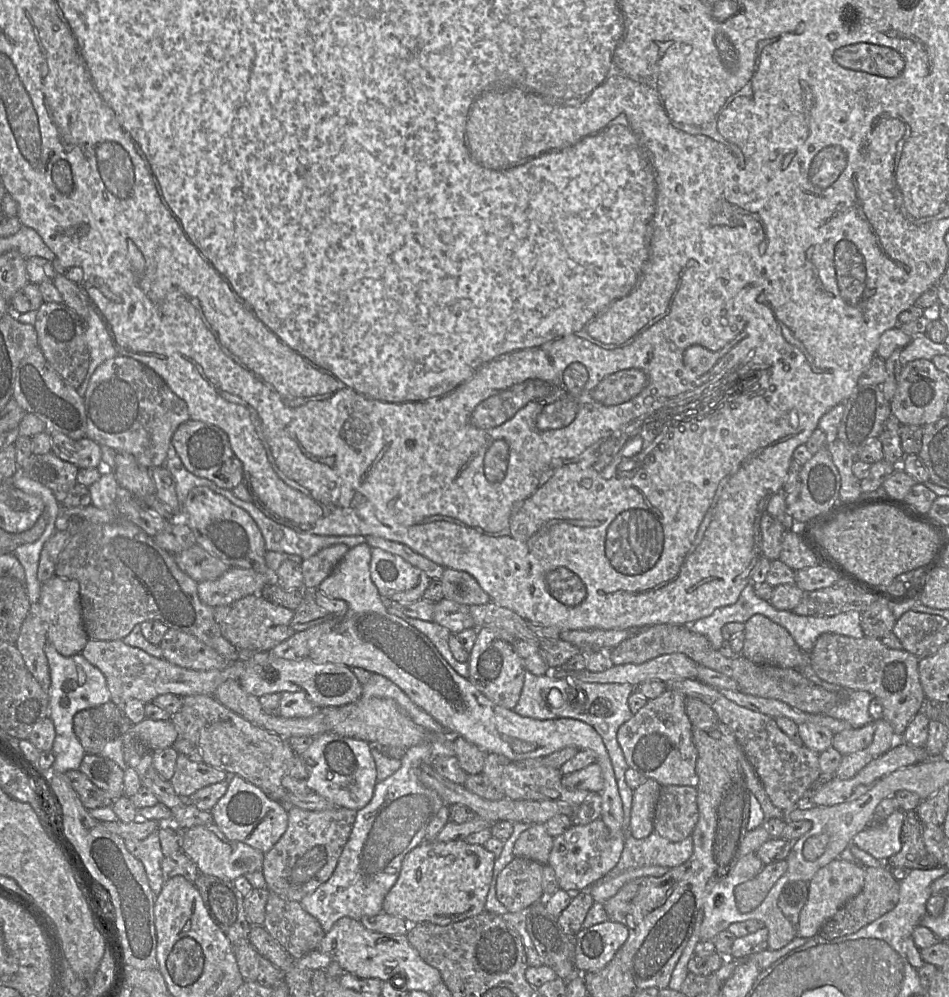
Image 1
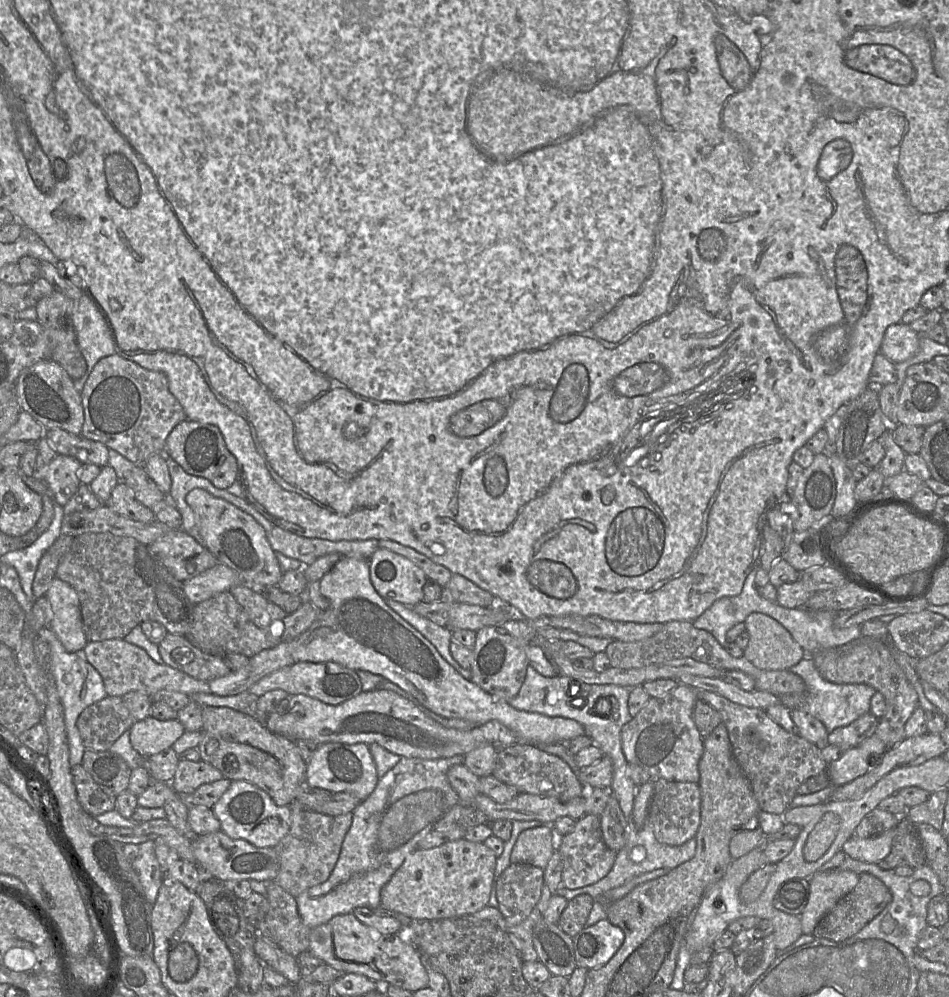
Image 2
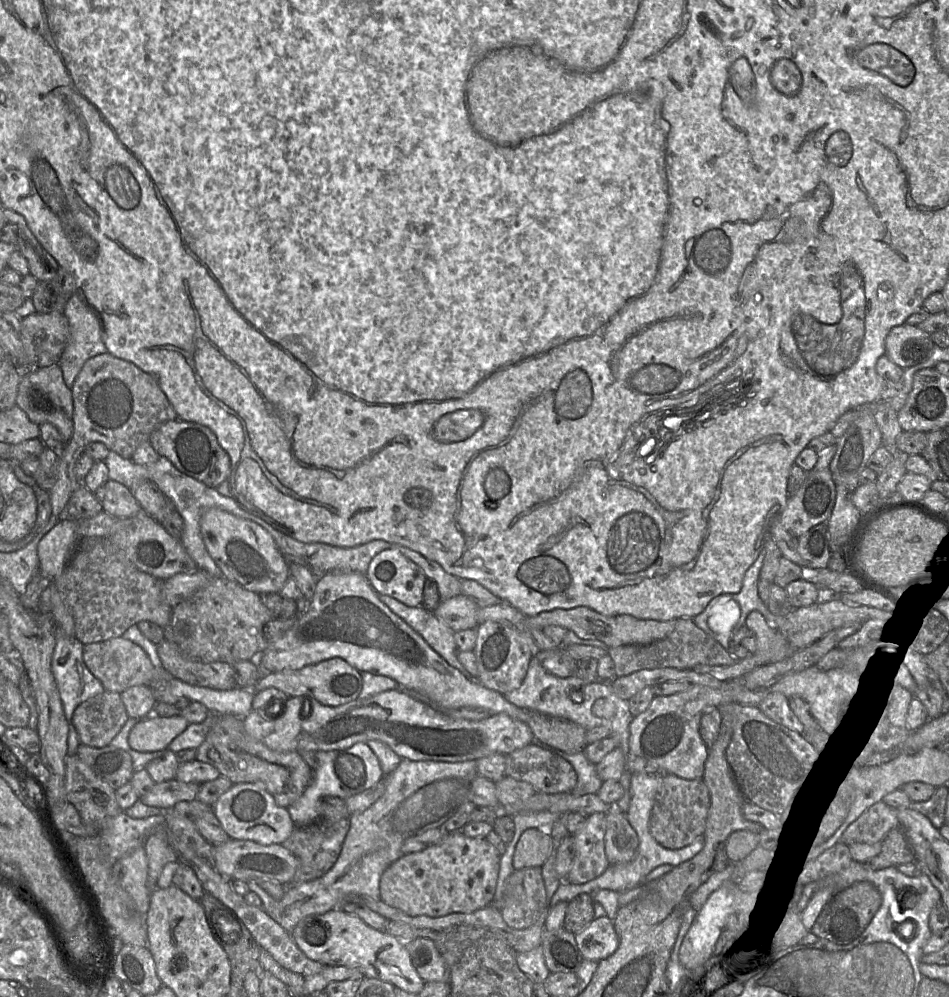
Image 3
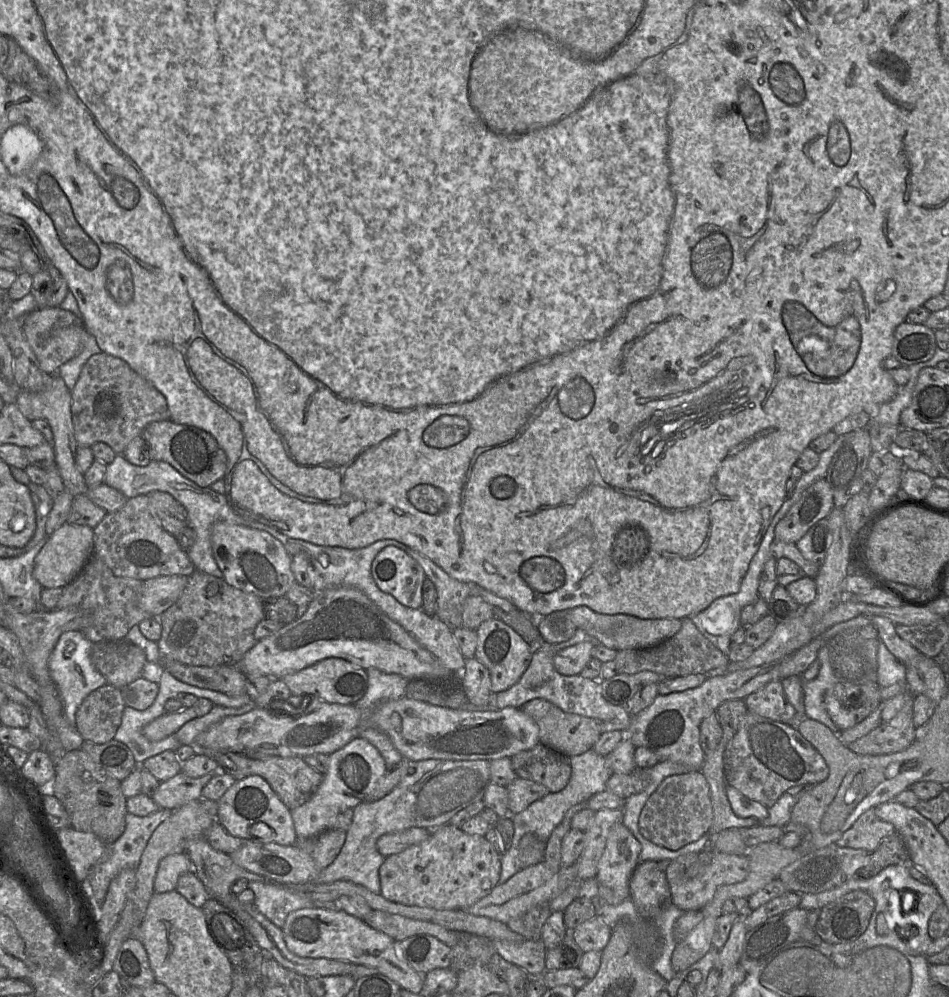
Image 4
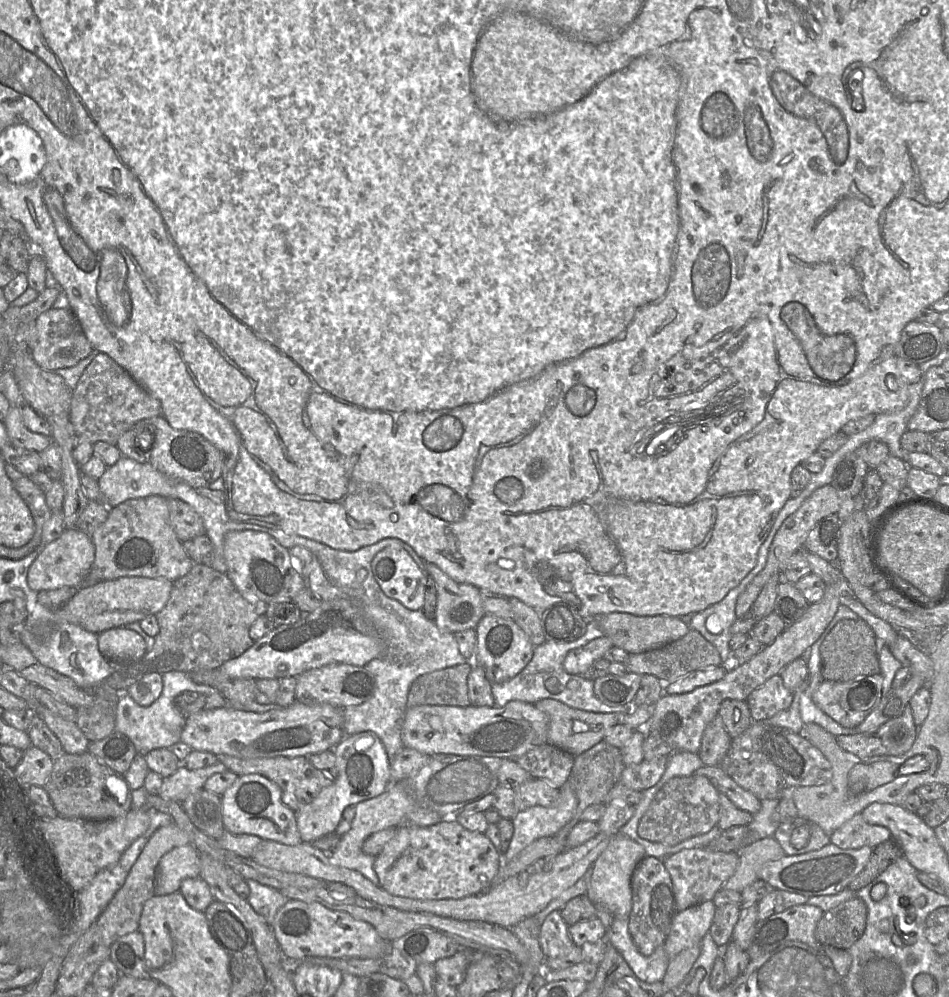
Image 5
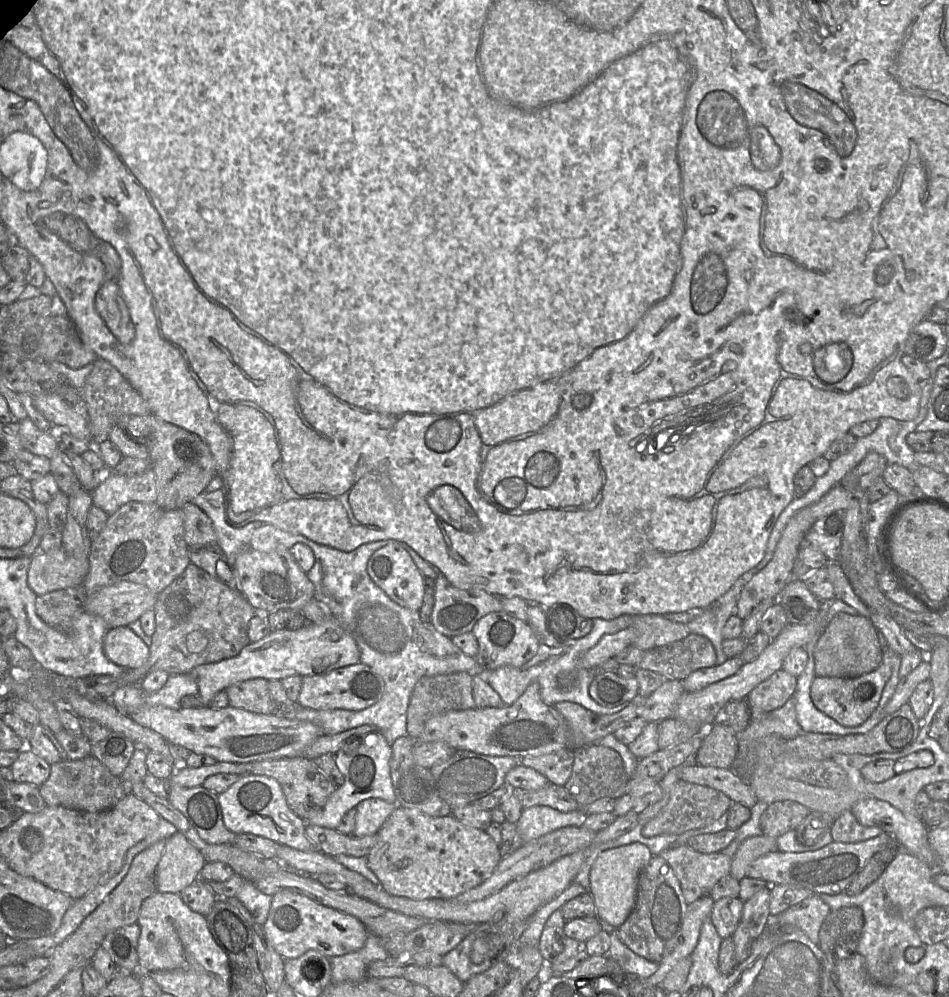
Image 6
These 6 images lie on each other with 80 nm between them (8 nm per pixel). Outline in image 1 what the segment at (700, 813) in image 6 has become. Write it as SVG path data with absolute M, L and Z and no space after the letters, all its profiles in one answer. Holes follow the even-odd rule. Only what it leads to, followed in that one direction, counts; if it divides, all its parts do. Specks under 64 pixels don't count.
M661 786L653 816L654 830L661 837L680 842L692 834L697 820L696 787Z

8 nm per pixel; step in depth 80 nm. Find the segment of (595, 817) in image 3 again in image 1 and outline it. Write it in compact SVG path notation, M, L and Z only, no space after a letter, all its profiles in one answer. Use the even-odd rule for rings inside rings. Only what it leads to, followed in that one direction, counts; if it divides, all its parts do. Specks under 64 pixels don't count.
M598 818L586 825L573 824L566 832L554 837L548 865L555 871L559 888L582 890L591 887L617 865L623 847L624 831L610 831Z

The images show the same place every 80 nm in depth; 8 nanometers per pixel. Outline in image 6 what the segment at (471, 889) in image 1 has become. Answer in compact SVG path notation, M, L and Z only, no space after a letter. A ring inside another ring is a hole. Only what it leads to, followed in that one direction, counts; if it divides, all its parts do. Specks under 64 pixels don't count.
M401 806L394 809L375 834L375 843L366 858L386 892L413 900L454 898L486 881L502 859L498 845L486 831L469 827L452 815L432 817Z

